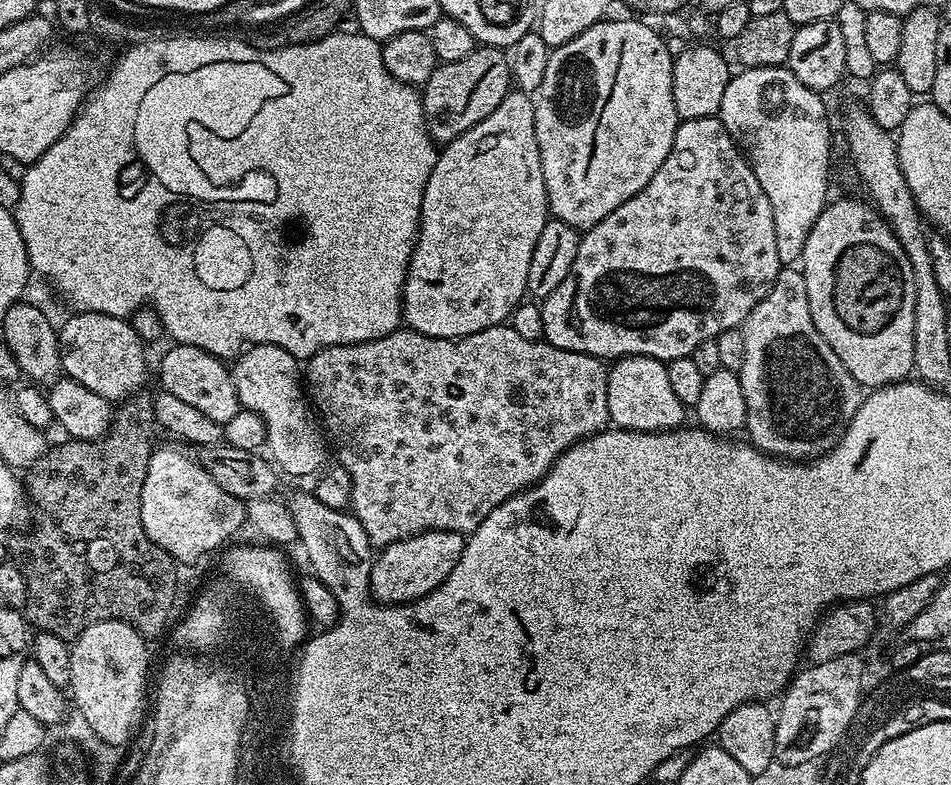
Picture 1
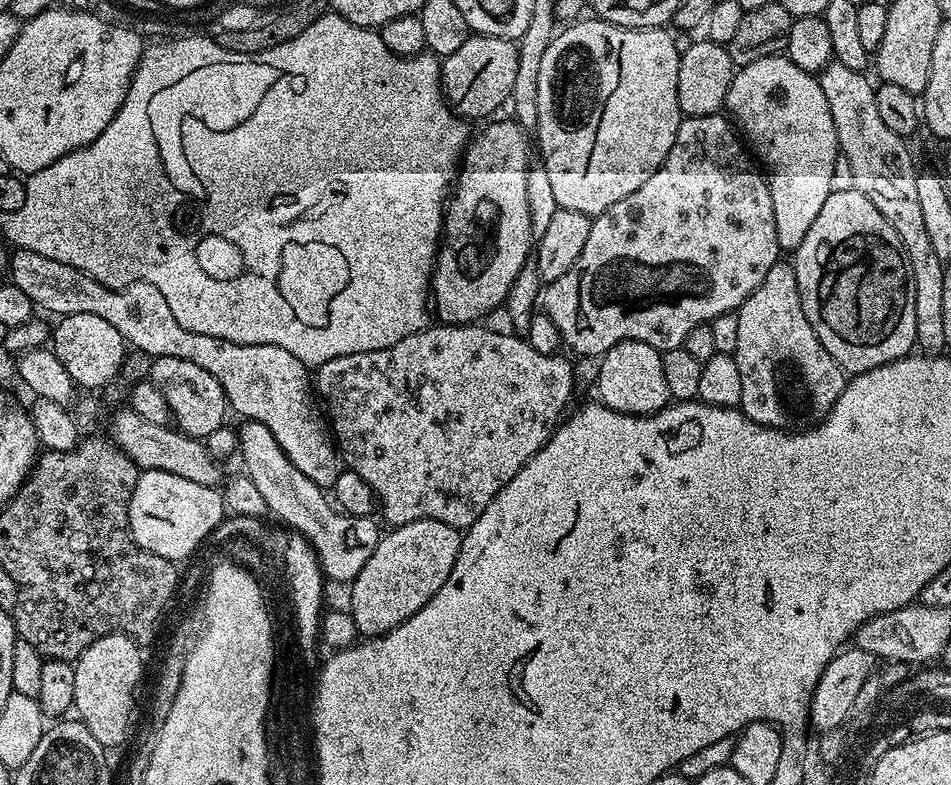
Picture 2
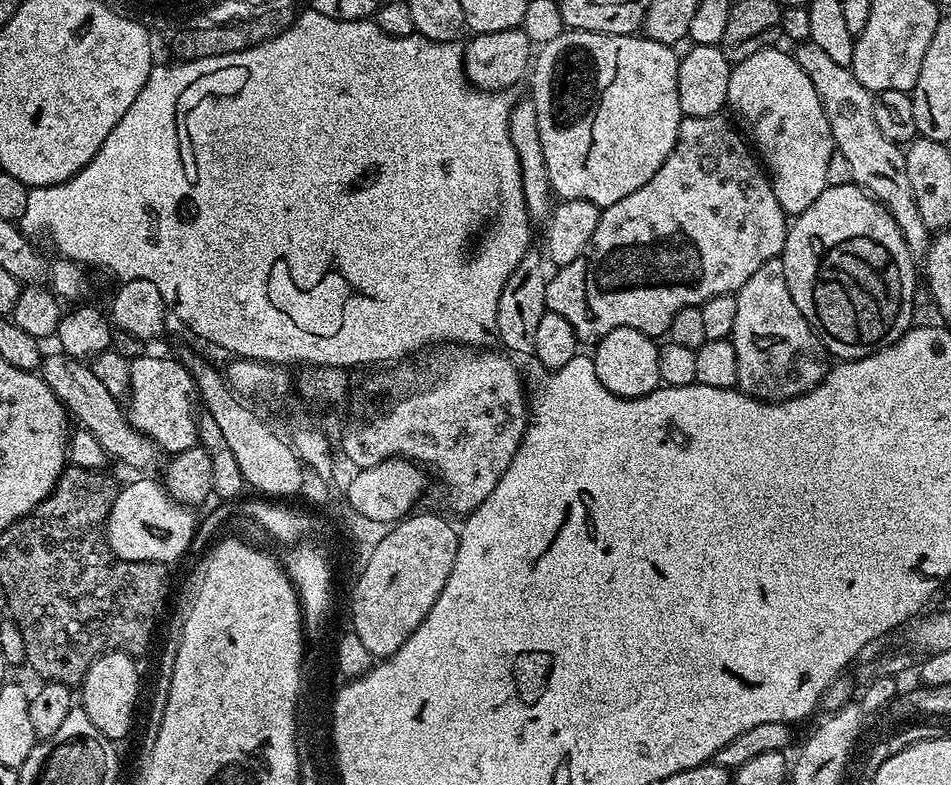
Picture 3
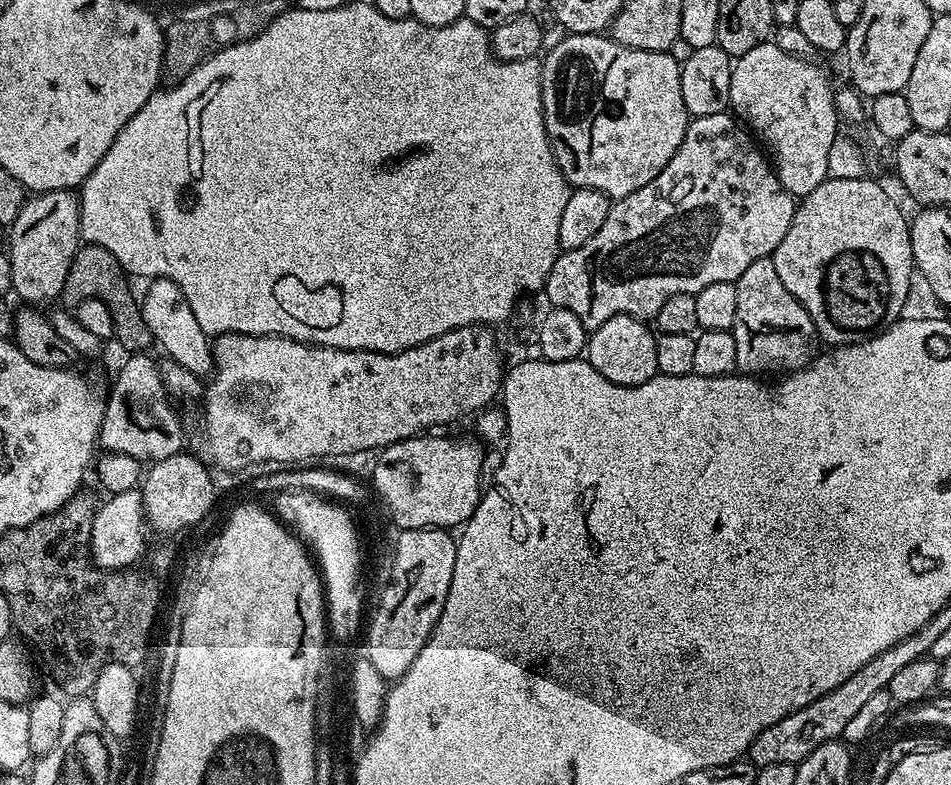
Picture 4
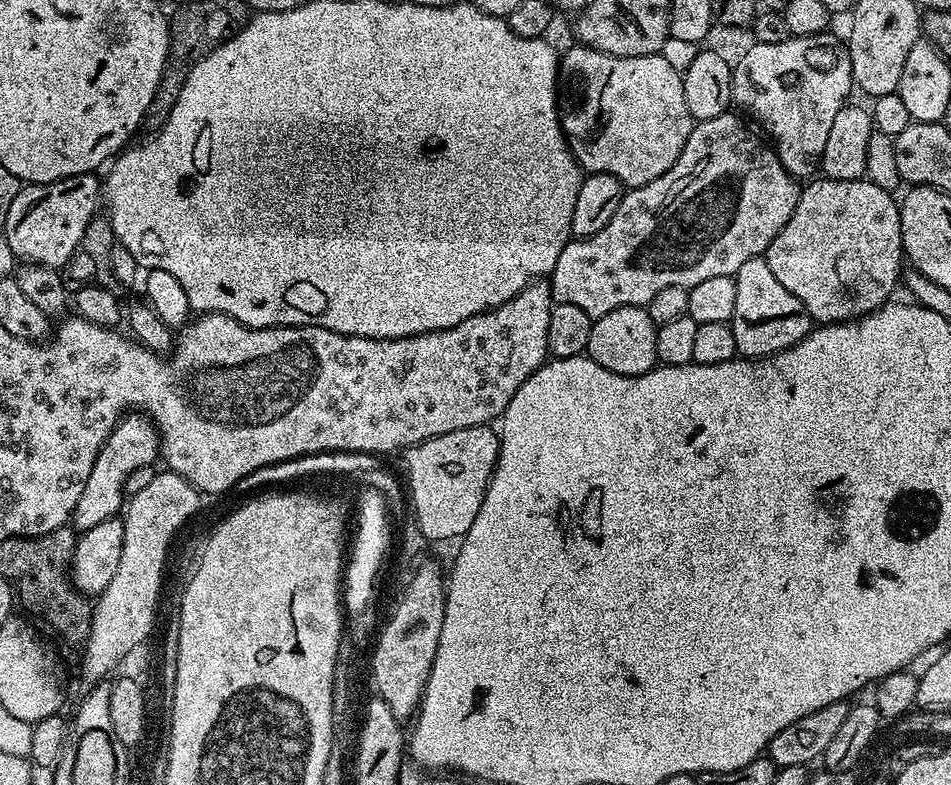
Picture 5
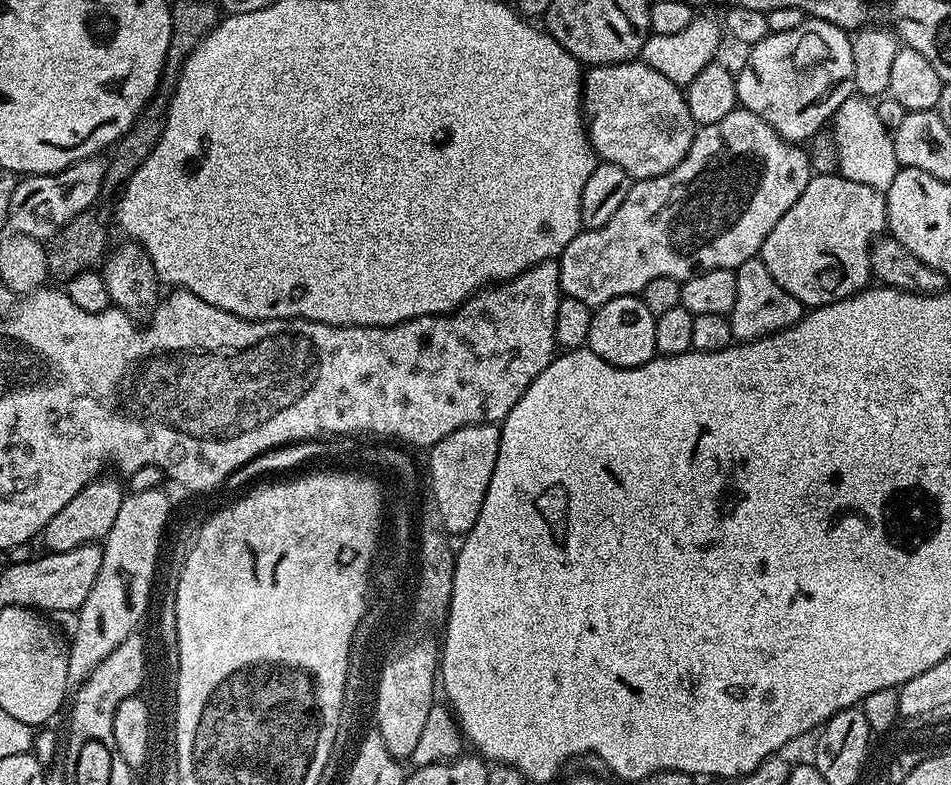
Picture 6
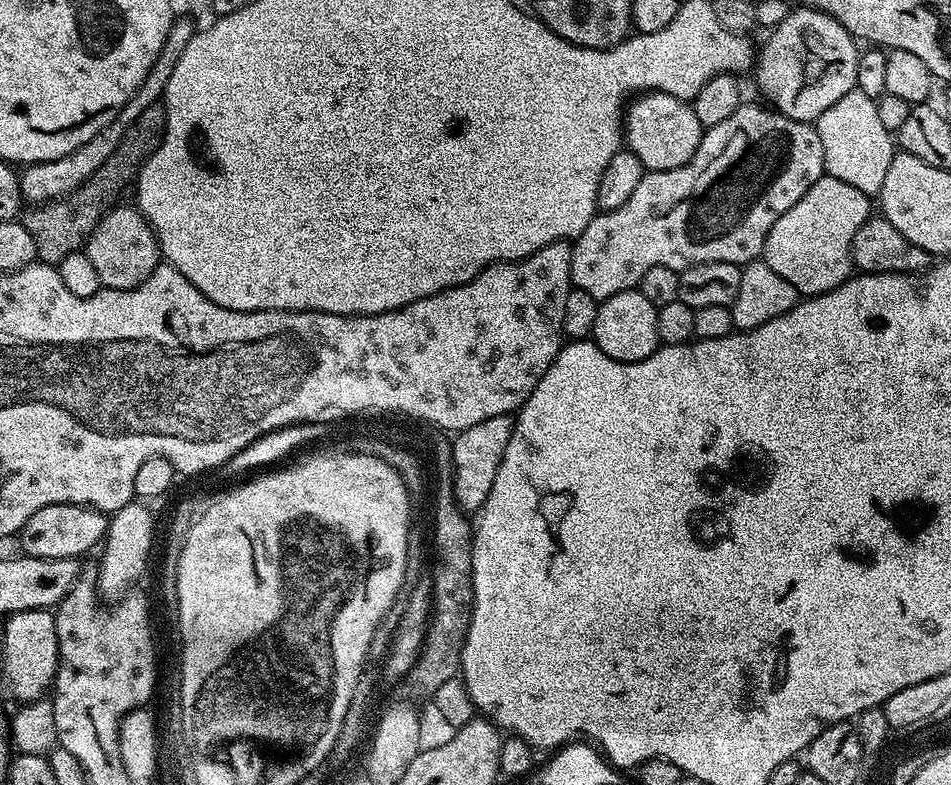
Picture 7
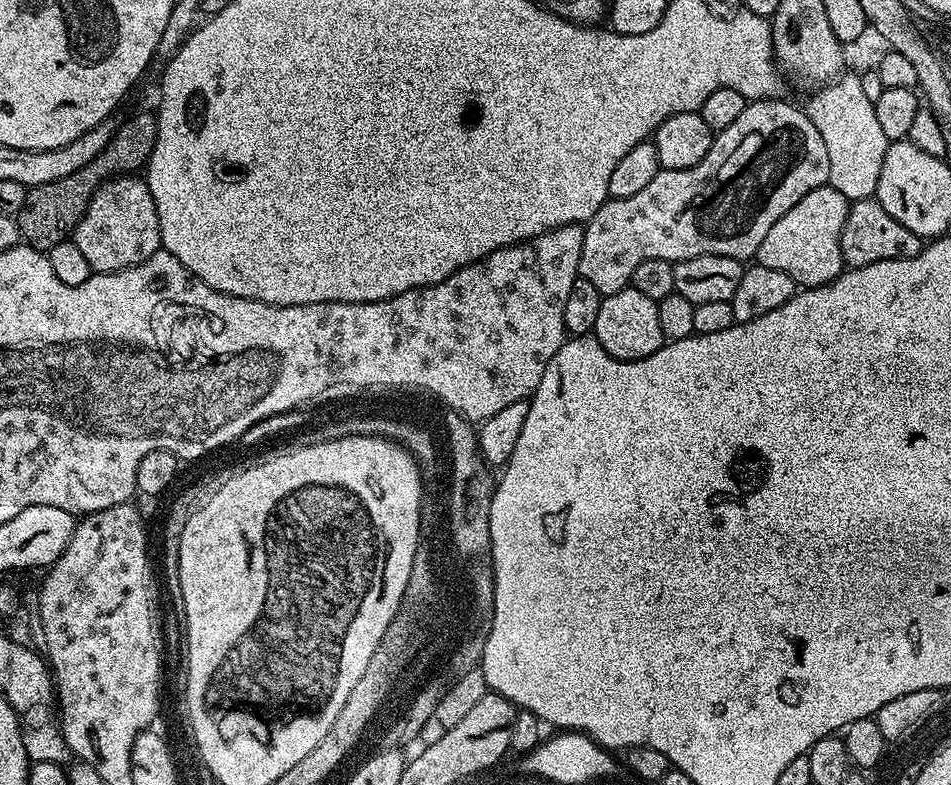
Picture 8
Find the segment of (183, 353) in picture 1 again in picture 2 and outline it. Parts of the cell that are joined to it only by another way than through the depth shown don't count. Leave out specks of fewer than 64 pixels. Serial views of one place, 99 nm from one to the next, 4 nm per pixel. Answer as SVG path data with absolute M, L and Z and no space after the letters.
M158 356L153 359L150 379L158 386L158 390L162 390L162 398L166 398L168 411L175 427L185 435L203 438L214 434L214 430L225 427L224 415L229 415L230 412L228 399L218 378L206 374L202 366L194 366L194 362L186 362L186 358Z

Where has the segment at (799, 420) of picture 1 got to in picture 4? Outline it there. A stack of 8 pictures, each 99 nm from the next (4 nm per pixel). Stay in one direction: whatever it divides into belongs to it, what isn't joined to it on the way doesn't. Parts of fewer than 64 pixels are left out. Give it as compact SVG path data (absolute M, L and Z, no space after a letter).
M771 256L750 262L734 283L738 290L738 315L734 317L731 334L738 346L737 369L744 374L787 374L808 367L814 359L812 336L814 340L816 327L798 298L782 286Z

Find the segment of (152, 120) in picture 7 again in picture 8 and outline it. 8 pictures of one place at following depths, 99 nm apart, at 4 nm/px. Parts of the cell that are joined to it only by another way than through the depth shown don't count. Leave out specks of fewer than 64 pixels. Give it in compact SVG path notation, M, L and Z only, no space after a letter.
M151 111L136 112L125 124L121 123L117 127L116 134L106 146L106 150L97 160L90 162L90 166L74 170L70 178L58 178L58 182L46 182L46 186L27 189L22 206L15 215L20 224L23 243L47 254L51 248L58 246L58 242L69 239L78 222L86 214L90 198L94 198L101 184L105 184L113 176L139 173L147 165L156 145L157 134L155 115Z

